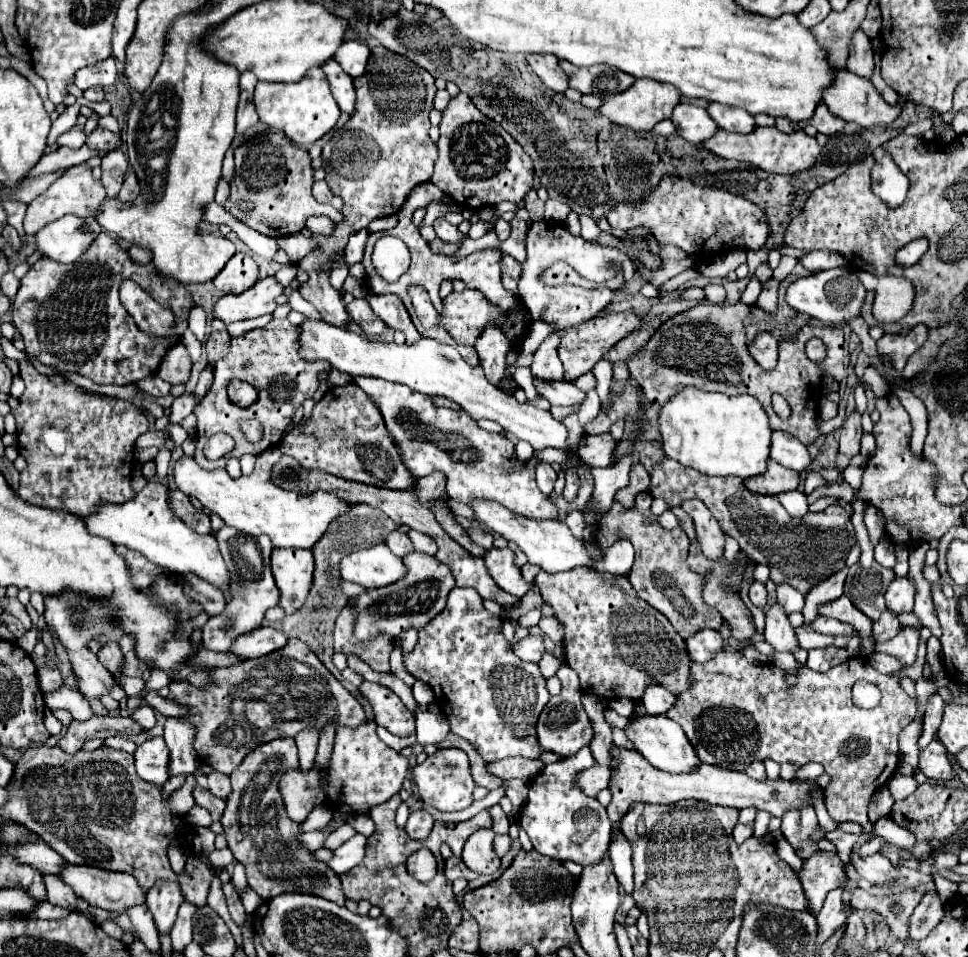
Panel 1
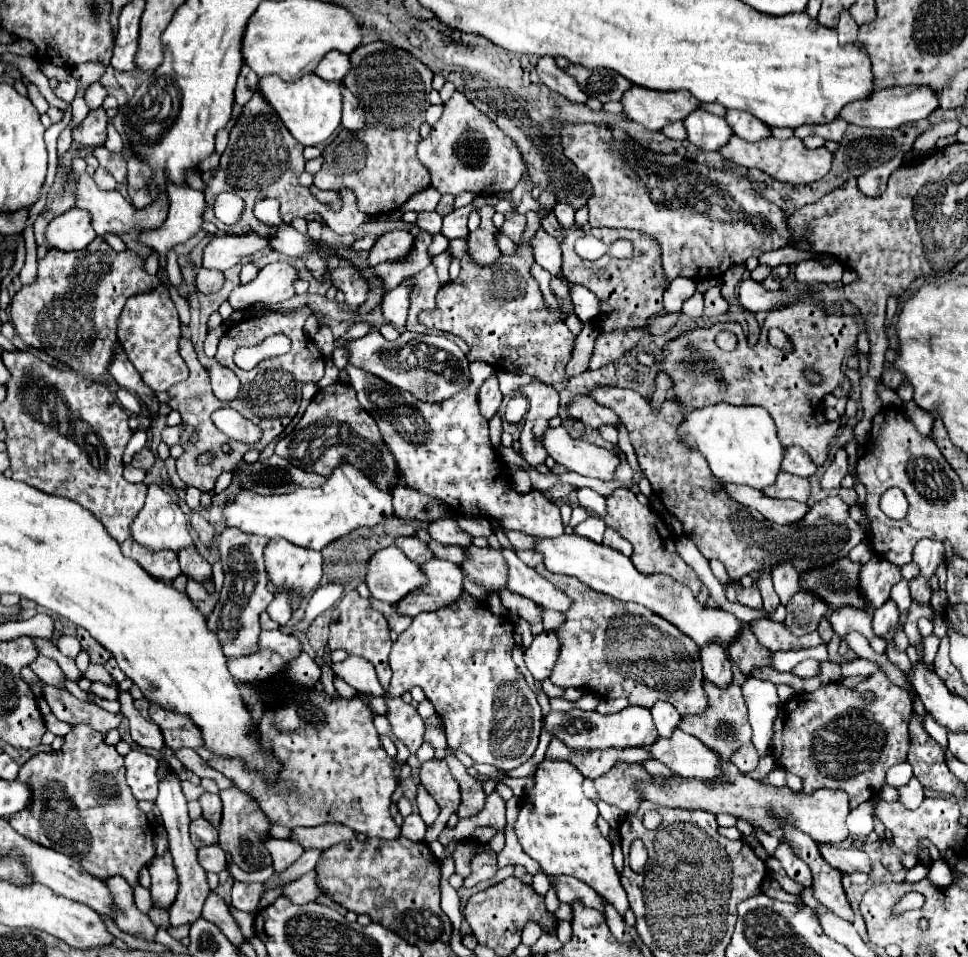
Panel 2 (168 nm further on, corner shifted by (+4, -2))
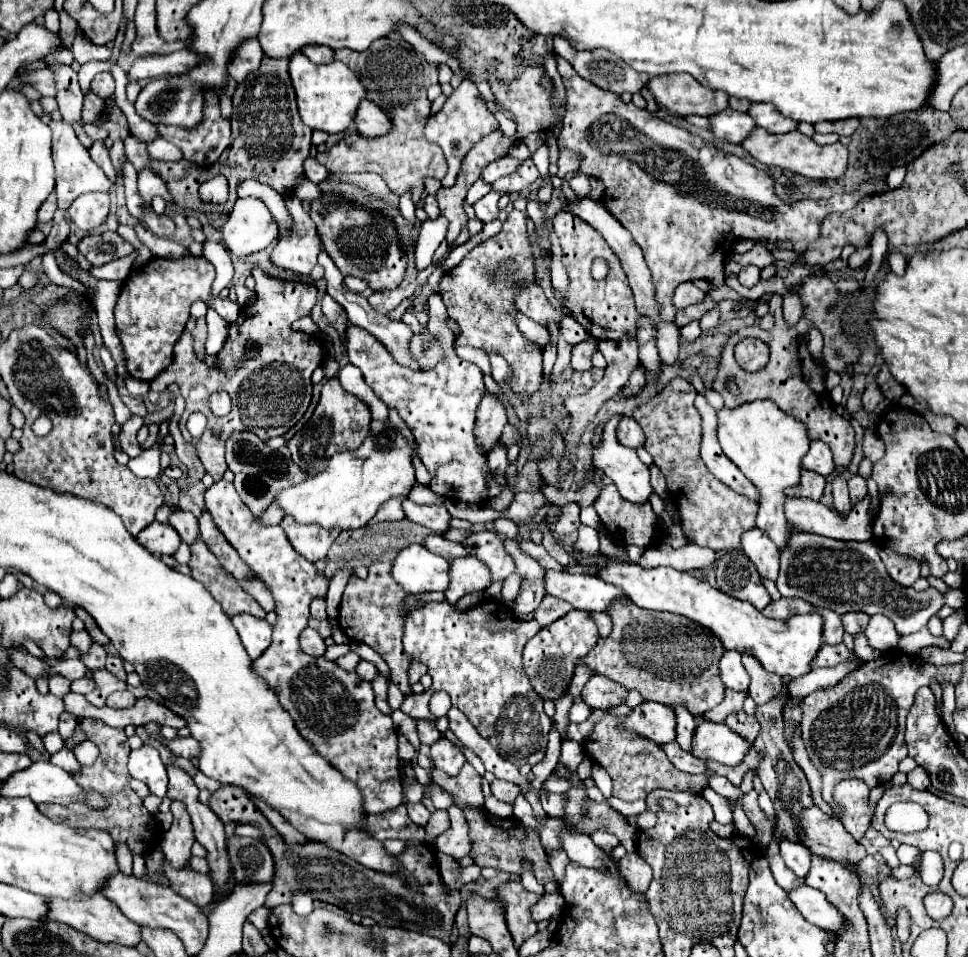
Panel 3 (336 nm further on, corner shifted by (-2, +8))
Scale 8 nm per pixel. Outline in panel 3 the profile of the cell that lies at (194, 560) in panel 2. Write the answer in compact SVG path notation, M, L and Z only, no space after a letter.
M176 507L176 511L172 511L172 517L168 517L168 523L178 531L180 539L186 541L188 545L200 535L198 519L190 511L186 511L186 509Z

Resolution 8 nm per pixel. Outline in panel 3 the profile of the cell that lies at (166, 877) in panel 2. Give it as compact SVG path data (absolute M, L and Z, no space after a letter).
M172 801L172 827L164 833L160 851L174 867L186 867L190 859L190 849L194 845L194 831L190 815L180 801Z

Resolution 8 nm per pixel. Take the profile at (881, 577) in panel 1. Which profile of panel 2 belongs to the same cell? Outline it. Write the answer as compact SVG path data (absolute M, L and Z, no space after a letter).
M876 556L876 561L868 561L862 565L860 573L860 593L866 597L866 603L870 605L870 611L878 609L888 597L894 583L902 579L900 569L892 565L890 561Z

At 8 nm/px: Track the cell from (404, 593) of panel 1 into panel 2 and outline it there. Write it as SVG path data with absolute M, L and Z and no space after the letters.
M430 559L426 565L420 565L422 573L426 573L426 589L418 589L418 593L408 593L394 607L400 615L416 617L422 611L436 611L446 607L458 599L462 593L462 569L450 561Z

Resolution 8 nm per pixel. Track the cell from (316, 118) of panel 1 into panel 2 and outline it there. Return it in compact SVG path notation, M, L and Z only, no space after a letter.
M310 73L298 81L282 81L280 77L264 77L258 83L258 91L266 103L278 113L286 129L302 145L320 145L324 143L340 125L342 117L342 93L338 81L324 81L322 77Z

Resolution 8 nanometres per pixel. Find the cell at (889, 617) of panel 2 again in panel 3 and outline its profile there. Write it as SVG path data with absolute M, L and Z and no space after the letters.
M872 615L866 627L866 639L872 649L878 651L892 651L898 647L898 635L892 621L886 615Z

